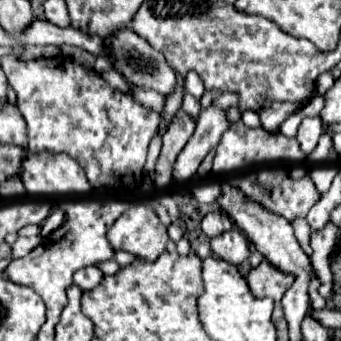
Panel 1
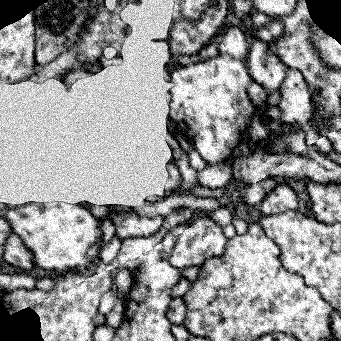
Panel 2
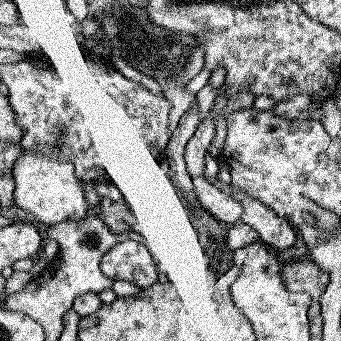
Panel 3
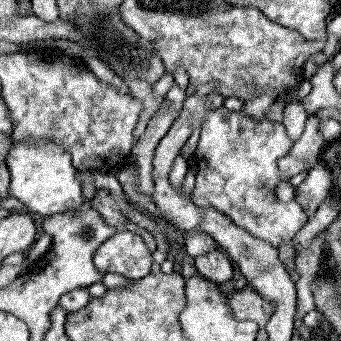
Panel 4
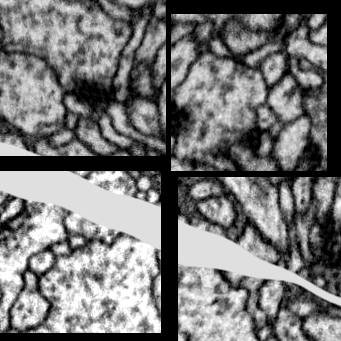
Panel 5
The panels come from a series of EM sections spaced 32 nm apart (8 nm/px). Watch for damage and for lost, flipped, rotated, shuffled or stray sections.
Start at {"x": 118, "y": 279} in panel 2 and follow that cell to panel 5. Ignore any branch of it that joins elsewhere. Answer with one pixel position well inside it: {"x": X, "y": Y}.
{"x": 14, "y": 206}

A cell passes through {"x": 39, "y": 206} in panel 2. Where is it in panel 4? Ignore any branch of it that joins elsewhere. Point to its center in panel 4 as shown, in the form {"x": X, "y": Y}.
{"x": 42, "y": 176}

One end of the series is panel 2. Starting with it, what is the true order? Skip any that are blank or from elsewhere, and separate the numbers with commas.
2, 5, 1, 4, 3

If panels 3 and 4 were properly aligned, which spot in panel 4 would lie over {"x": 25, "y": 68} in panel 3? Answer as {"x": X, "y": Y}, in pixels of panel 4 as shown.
{"x": 19, "y": 60}

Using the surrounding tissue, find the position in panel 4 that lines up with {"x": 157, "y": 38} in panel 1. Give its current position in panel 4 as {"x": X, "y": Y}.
{"x": 144, "y": 29}

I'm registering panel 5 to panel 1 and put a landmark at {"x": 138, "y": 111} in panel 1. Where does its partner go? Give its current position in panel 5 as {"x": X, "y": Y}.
{"x": 111, "y": 26}

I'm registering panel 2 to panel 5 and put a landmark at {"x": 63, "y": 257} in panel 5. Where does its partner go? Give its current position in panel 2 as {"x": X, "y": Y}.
{"x": 192, "y": 293}

